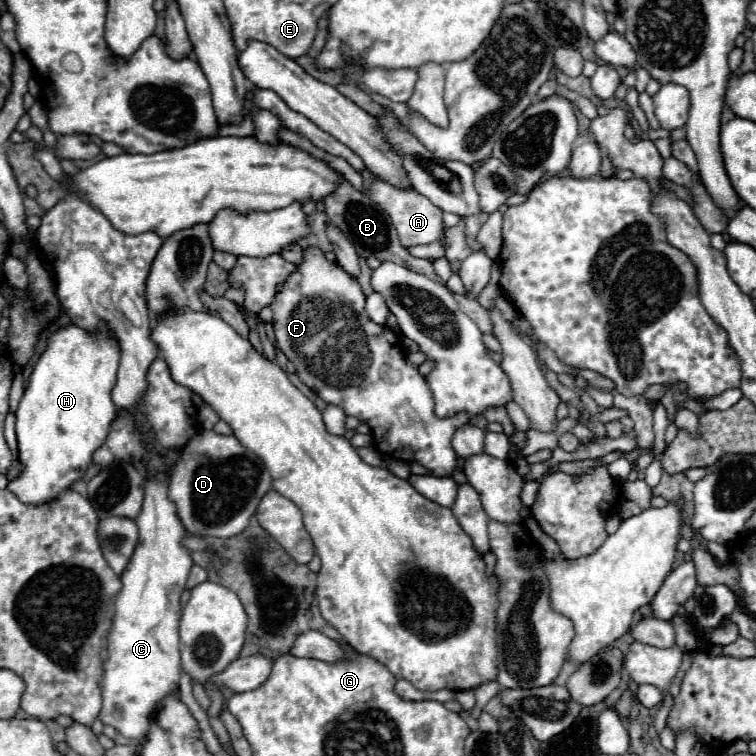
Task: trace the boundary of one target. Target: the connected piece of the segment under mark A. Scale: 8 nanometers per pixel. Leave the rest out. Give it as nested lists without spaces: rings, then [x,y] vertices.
[[[375,177],[373,185],[369,187],[369,197],[371,197],[371,201],[375,201],[375,205],[379,205],[391,217],[391,223],[397,229],[397,235],[399,235],[399,241],[403,247],[427,245],[427,243],[435,243],[443,237],[441,209],[437,205],[433,205],[427,197],[417,193],[415,189],[399,189],[399,187],[393,187],[391,183]]]

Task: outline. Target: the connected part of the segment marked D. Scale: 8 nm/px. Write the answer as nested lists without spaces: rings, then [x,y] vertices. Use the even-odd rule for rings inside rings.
[[[199,431],[183,447],[171,471],[169,497],[177,505],[179,519],[191,535],[235,537],[245,531],[259,501],[271,487],[271,477],[263,461],[245,449],[233,435]]]

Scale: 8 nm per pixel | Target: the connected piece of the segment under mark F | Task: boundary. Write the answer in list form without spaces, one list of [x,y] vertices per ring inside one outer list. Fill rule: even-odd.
[[[315,247],[307,249],[303,259],[271,303],[273,329],[277,349],[283,349],[301,381],[325,403],[331,403],[323,411],[327,431],[345,435],[345,413],[353,415],[371,427],[377,449],[389,449],[389,455],[407,463],[415,461],[435,477],[451,477],[457,465],[451,437],[459,425],[471,421],[471,415],[437,417],[427,379],[407,361],[405,349],[397,343],[397,335],[389,327],[365,317],[365,295],[359,283],[337,263],[329,263],[323,251]],[[403,403],[405,415],[411,419],[409,425],[397,415],[397,407]]]

